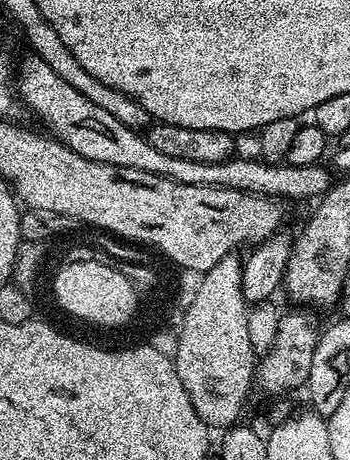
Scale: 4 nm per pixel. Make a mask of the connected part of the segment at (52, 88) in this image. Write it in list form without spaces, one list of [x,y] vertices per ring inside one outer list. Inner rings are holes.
[[[31,51],[27,55],[28,57],[20,65],[18,62],[17,65],[18,100],[26,108],[28,105],[43,120],[44,127],[42,126],[42,128],[50,136],[85,159],[93,159],[97,163],[105,163],[106,165],[129,167],[146,173],[156,173],[159,177],[177,178],[178,181],[187,186],[223,186],[229,187],[231,190],[241,190],[243,193],[262,194],[264,197],[273,197],[279,201],[311,199],[313,197],[317,199],[326,194],[333,184],[333,176],[331,177],[330,173],[324,168],[326,166],[322,164],[297,167],[286,163],[266,163],[262,160],[241,160],[236,157],[221,163],[209,164],[190,162],[189,159],[165,155],[162,151],[157,151],[157,147],[153,147],[153,143],[149,143],[142,132],[130,129],[125,123],[121,123],[116,116],[109,115],[109,112],[105,111],[104,108],[97,107],[92,99],[85,99],[85,96],[81,95],[81,92],[77,91],[72,84],[65,83],[65,80],[61,79],[61,76],[57,75],[53,68],[49,67],[45,60],[39,57],[38,53]]]

